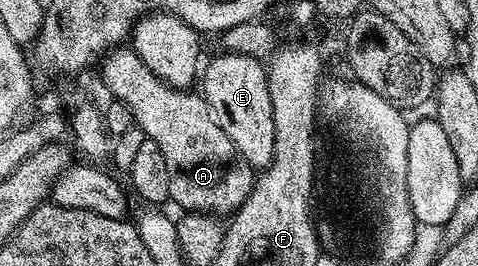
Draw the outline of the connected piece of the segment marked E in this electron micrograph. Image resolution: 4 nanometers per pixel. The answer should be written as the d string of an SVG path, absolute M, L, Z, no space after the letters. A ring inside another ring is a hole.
M222 52L207 68L205 65L200 76L200 85L202 84L200 95L208 102L216 122L220 122L220 130L224 130L228 138L232 138L238 155L255 170L264 170L274 157L274 111L272 110L272 98L268 94L267 71L267 65L257 56Z

